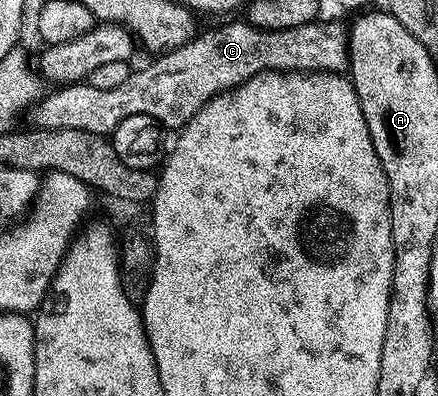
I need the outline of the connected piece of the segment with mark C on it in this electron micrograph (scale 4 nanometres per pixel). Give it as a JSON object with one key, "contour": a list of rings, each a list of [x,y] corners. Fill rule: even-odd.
{"contour":[[[245,20],[232,21],[229,25],[220,25],[216,30],[208,29],[198,37],[193,36],[183,45],[169,49],[152,59],[148,69],[129,72],[122,87],[110,91],[96,89],[87,83],[68,83],[57,93],[52,93],[40,105],[36,113],[35,124],[40,129],[77,129],[97,135],[110,135],[122,123],[122,119],[131,117],[149,117],[154,119],[165,130],[179,130],[193,115],[212,97],[224,93],[235,85],[241,85],[257,73],[269,71],[308,71],[316,66],[319,70],[343,74],[349,68],[348,43],[349,30],[340,21],[328,21],[325,25],[313,23],[300,25],[296,29],[255,29]]]}

